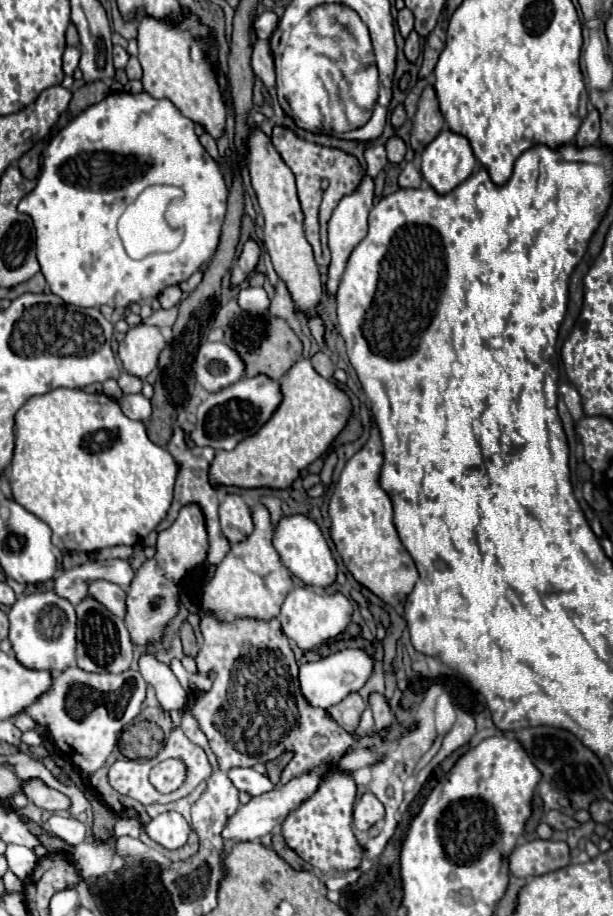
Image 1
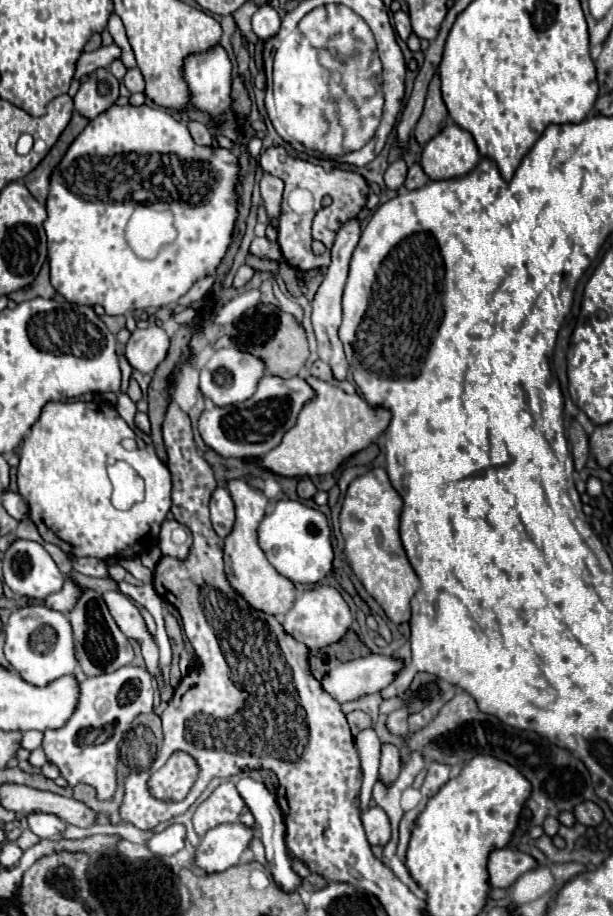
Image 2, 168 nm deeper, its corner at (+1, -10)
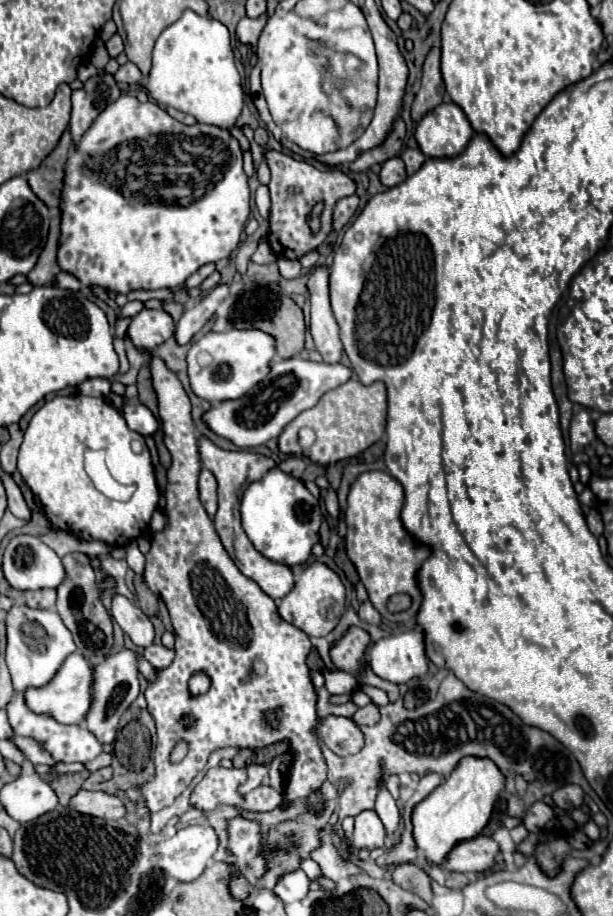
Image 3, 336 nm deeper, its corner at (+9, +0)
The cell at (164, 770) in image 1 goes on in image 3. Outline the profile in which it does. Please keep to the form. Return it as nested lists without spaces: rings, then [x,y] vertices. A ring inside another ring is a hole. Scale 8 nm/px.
[[[210,768],[202,782],[192,792],[192,806],[212,810],[220,804],[228,804],[238,794],[238,786],[246,782],[246,768]]]

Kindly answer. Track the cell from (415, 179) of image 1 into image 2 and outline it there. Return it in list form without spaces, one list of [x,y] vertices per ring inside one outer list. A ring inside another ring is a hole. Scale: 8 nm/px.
[[[414,164],[408,168],[408,176],[406,176],[406,182],[404,182],[404,188],[406,190],[418,190],[422,186],[428,184],[428,176],[424,174],[424,170],[420,168],[420,164]]]

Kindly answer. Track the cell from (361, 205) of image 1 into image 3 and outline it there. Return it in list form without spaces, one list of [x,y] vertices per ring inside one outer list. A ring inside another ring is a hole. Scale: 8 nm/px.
[[[320,266],[310,274],[310,334],[316,350],[322,354],[326,364],[336,364],[342,358],[342,342],[338,336],[338,322],[334,320],[330,298],[328,298],[328,268]]]

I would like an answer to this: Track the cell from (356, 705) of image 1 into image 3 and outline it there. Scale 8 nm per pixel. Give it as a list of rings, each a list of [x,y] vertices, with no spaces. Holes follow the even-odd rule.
[[[368,704],[368,706],[364,706],[364,708],[358,708],[352,720],[354,720],[358,726],[360,726],[360,724],[368,724],[368,726],[376,724],[376,722],[380,720],[378,706],[376,706],[376,704]]]

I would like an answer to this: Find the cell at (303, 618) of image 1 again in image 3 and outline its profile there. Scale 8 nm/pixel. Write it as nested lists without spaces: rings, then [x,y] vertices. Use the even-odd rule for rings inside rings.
[[[312,562],[296,580],[292,592],[282,598],[278,610],[286,622],[294,624],[308,636],[326,636],[336,628],[340,616],[344,614],[344,606],[346,606],[346,594],[338,574],[322,562]]]

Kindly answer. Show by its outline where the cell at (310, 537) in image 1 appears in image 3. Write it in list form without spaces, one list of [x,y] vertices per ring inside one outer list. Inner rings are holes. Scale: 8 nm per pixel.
[[[272,468],[260,480],[246,486],[240,500],[240,516],[242,528],[252,540],[254,548],[266,558],[286,566],[304,564],[310,556],[312,546],[320,540],[318,530],[322,512],[318,498],[308,492],[302,480],[282,472],[280,468]]]

